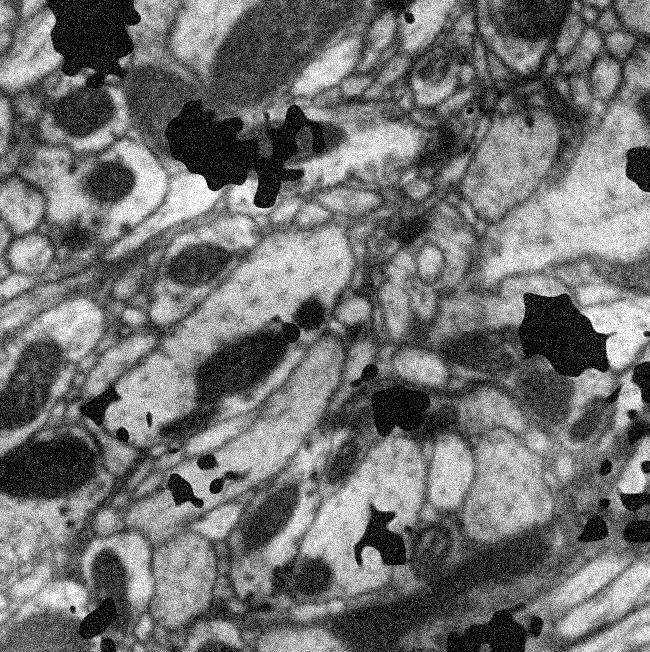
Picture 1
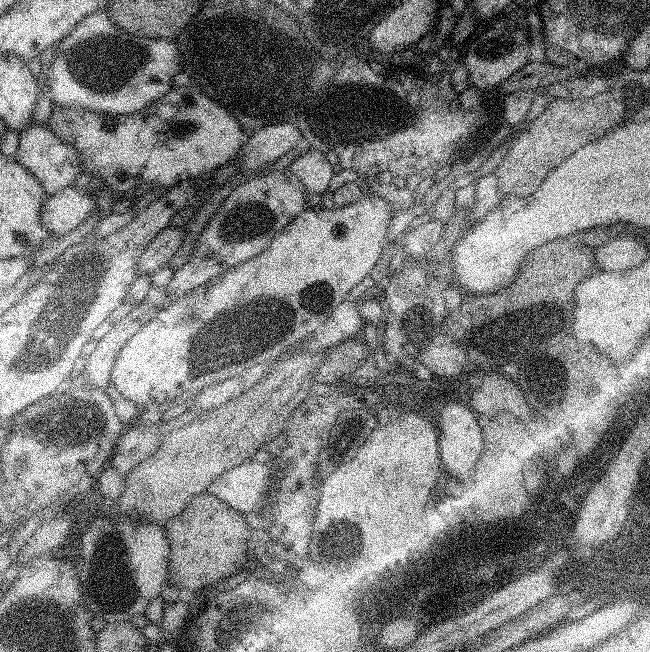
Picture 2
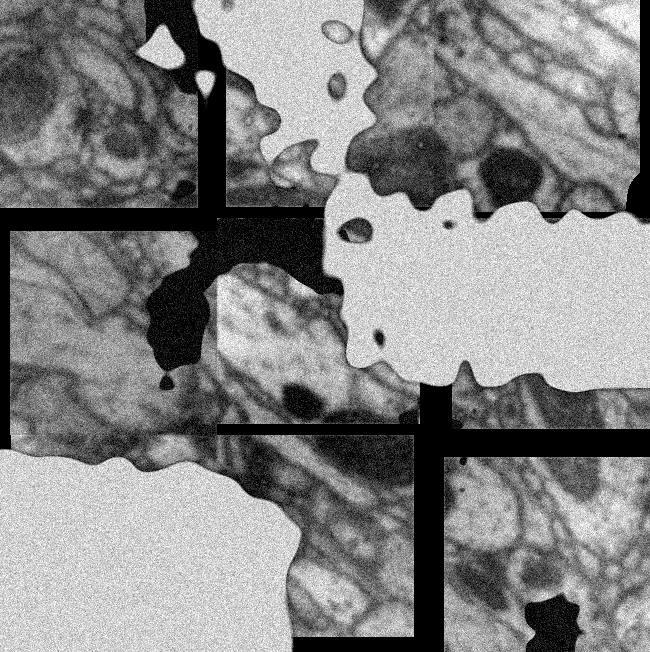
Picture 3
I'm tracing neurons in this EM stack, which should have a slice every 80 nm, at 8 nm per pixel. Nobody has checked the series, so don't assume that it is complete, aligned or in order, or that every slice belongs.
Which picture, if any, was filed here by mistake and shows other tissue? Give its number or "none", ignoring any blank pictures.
none

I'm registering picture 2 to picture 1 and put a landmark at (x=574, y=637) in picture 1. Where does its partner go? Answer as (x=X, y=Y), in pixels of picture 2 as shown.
(x=544, y=628)

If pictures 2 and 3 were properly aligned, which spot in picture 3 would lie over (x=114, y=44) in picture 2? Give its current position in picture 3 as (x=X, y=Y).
(x=496, y=161)

